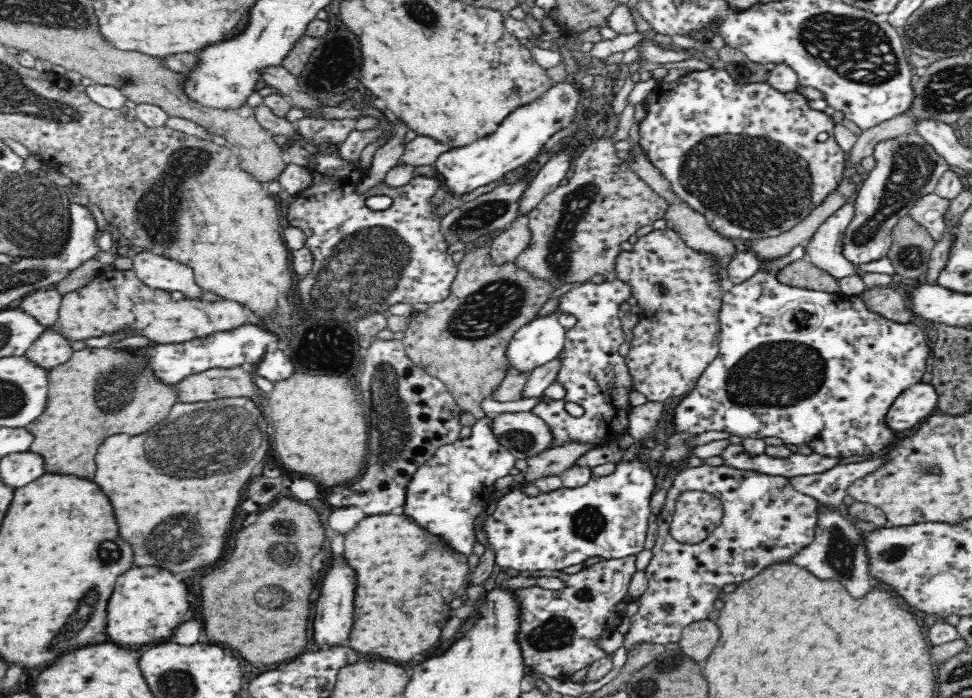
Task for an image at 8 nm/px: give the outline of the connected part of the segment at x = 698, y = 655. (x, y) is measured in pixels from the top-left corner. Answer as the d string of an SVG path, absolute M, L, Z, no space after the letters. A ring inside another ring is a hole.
M710 619L693 622L682 629L680 649L696 663L703 664L720 638L719 626Z

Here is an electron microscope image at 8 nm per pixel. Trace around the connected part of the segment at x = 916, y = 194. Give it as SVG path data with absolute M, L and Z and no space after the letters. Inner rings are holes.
M917 133L879 142L873 152L876 166L866 173L854 195L854 216L843 240L844 256L854 264L866 264L889 256L892 229L926 194L935 192L940 177L952 167Z

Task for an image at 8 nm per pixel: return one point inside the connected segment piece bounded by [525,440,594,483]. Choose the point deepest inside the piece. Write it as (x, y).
(554, 461)

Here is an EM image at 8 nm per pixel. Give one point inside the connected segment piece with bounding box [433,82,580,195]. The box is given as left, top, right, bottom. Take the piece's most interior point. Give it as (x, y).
(521, 136)

